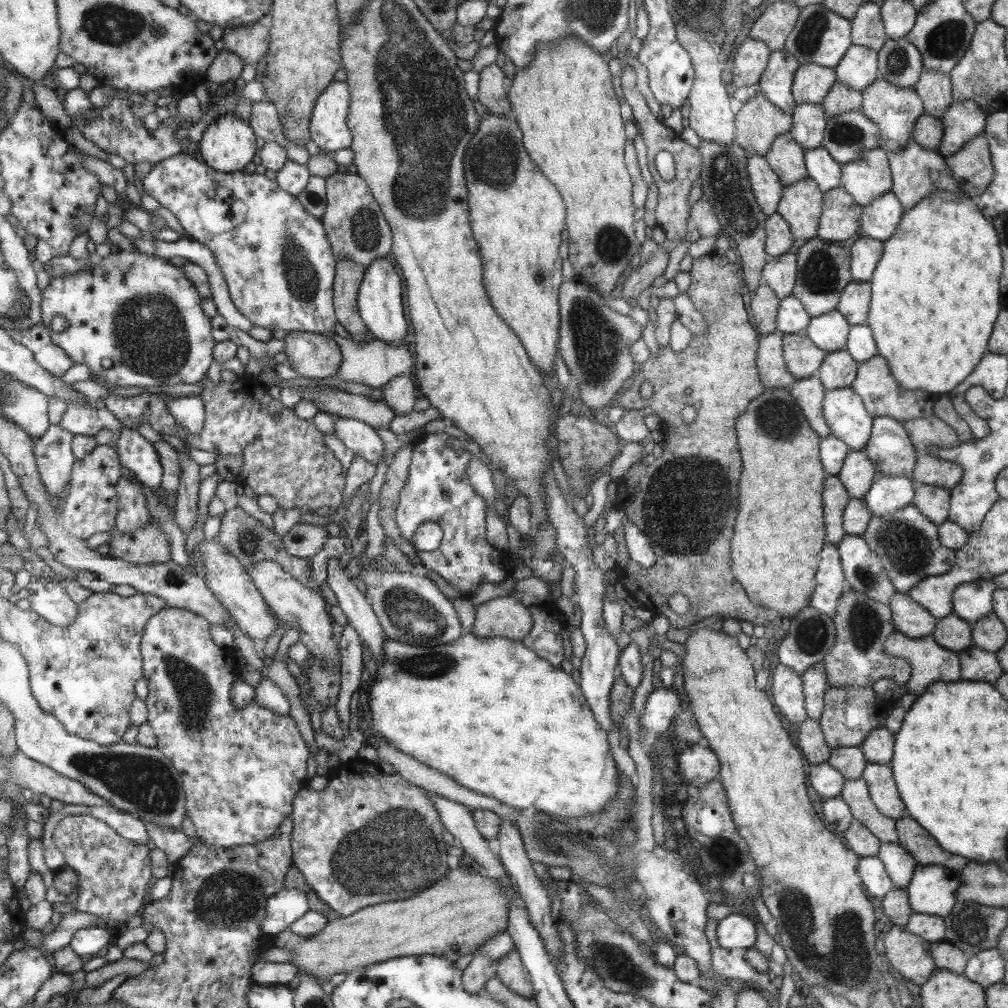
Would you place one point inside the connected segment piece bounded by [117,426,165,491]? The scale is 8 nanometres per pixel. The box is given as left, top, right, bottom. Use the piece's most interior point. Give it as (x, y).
(138, 455)

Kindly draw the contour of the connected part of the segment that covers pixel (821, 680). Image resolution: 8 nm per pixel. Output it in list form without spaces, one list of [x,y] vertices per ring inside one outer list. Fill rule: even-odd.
[[[818,662],[801,675],[804,679],[805,709],[808,717],[819,721],[824,714],[825,694],[831,687],[823,662]]]

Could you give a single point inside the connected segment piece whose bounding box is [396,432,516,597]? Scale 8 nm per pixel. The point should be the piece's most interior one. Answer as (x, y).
(438, 489)

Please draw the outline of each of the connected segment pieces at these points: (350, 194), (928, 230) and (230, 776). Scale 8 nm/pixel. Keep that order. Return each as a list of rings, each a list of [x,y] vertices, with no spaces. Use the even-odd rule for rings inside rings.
[[[336,172],[325,177],[327,209],[321,221],[329,241],[333,244],[335,257],[352,259],[366,268],[370,263],[390,256],[393,250],[392,233],[388,228],[384,211],[375,198],[369,183],[361,175]]]
[[[937,190],[931,196],[924,198],[918,205],[906,210],[895,233],[885,240],[884,256],[878,261],[876,272],[873,274],[872,301],[869,308],[869,318],[866,324],[873,330],[873,339],[877,342],[878,355],[889,363],[893,377],[906,391],[923,390],[930,394],[944,396],[957,388],[966,377],[970,377],[974,369],[981,362],[989,348],[989,340],[995,329],[997,318],[1003,307],[1003,297],[1000,292],[1000,279],[1003,273],[1003,254],[999,245],[993,221],[986,218],[984,212],[977,205],[976,199],[963,194],[952,194]]]
[[[166,606],[158,614],[149,618],[149,624],[145,626],[145,634],[142,639],[142,658],[145,661],[145,679],[149,690],[145,704],[148,710],[147,723],[153,726],[159,744],[157,747],[173,762],[181,774],[186,795],[186,810],[194,823],[196,834],[200,835],[208,845],[226,848],[230,850],[232,846],[242,846],[242,844],[254,844],[265,841],[273,836],[280,828],[288,816],[292,813],[292,800],[297,798],[306,780],[306,764],[310,751],[308,745],[302,740],[296,721],[288,714],[276,714],[266,708],[261,708],[257,702],[252,701],[244,709],[234,707],[232,699],[232,688],[236,676],[234,676],[234,666],[226,666],[228,654],[218,648],[210,636],[210,625],[208,620],[196,614],[194,611],[179,609],[178,607]]]

